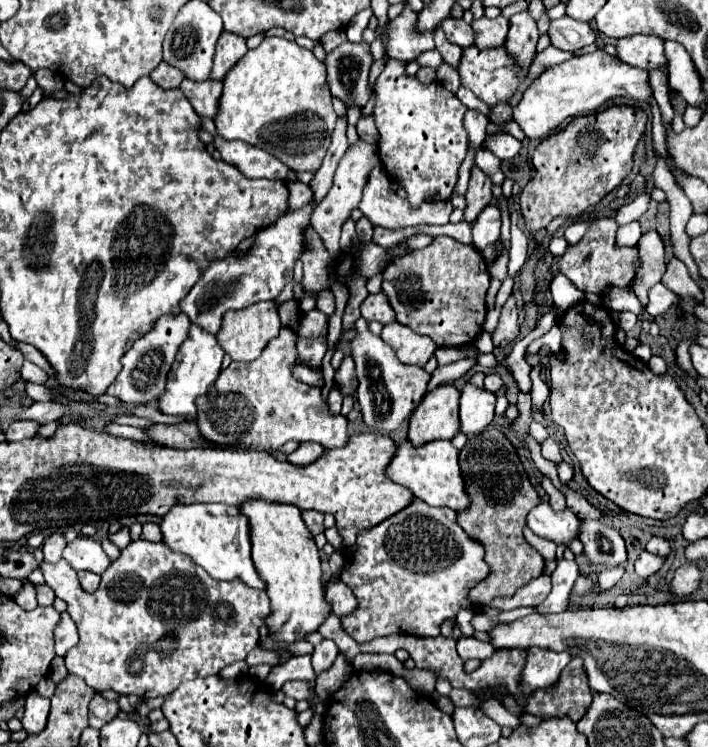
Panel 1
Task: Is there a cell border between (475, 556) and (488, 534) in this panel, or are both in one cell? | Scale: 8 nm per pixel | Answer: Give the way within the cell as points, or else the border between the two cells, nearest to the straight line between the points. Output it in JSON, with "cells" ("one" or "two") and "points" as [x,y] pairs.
{"cells":"two","points":[[458,514],[458,524],[465,530],[465,533],[484,545],[485,561],[490,567],[490,575],[470,592],[470,596]]}

